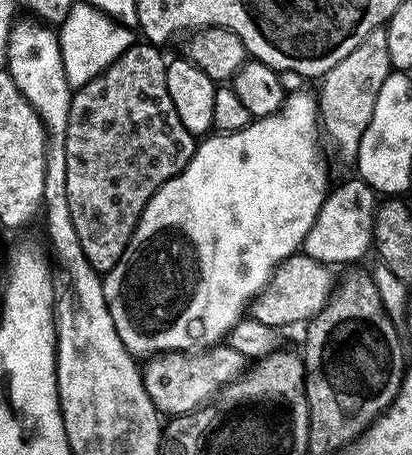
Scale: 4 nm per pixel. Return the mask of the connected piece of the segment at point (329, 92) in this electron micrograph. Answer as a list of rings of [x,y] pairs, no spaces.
[[[385,27],[372,30],[352,54],[340,58],[332,70],[328,70],[321,81],[322,93],[317,93],[318,115],[321,127],[334,139],[334,144],[350,158],[357,157],[360,140],[372,122],[372,110],[376,110],[376,94],[384,86],[384,78],[392,71],[388,58],[388,38]]]

